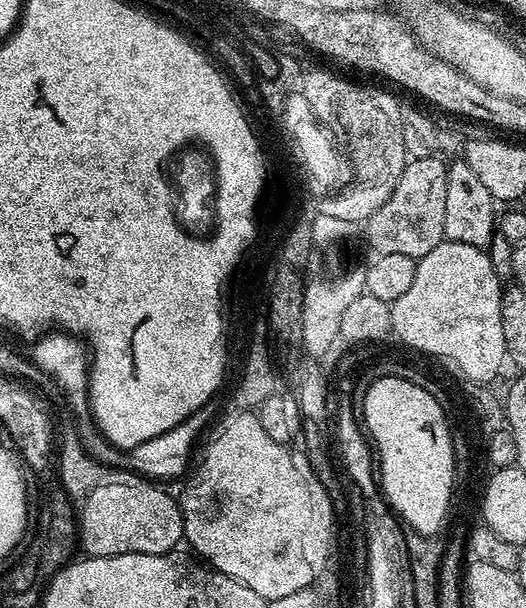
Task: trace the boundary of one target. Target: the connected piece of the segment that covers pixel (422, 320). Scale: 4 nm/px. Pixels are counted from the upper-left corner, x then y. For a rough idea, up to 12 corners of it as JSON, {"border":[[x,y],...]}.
{"border":[[439,243],[393,316],[429,351],[506,357],[485,248]]}

